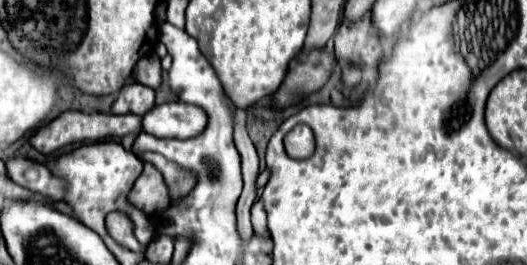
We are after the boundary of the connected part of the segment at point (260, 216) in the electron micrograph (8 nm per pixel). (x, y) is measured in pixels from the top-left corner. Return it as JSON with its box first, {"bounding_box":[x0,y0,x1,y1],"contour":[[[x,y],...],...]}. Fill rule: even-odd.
{"bounding_box":[252,200,270,240],"contour":[[[256,200],[252,206],[252,226],[254,226],[254,232],[258,236],[264,236],[270,240],[270,232],[268,232],[268,224],[266,224],[266,212],[264,212],[260,200]]]}

